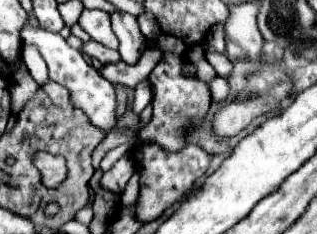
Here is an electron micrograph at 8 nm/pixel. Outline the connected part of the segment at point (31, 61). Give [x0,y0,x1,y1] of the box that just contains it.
[23,45,49,85]

